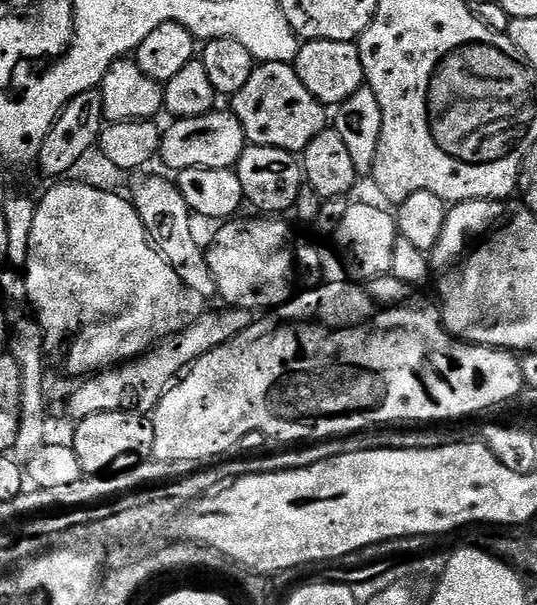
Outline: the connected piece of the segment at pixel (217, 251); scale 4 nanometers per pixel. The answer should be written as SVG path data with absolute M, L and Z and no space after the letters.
M253 216L257 218L238 217L226 221L217 230L213 243L207 246L205 259L211 268L211 276L215 276L217 295L226 307L234 310L250 312L269 312L289 301L294 293L294 251L289 248L289 226L277 216Z

